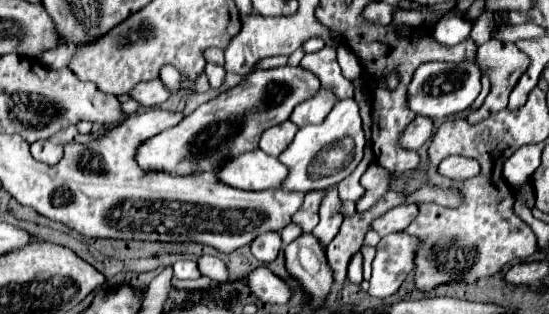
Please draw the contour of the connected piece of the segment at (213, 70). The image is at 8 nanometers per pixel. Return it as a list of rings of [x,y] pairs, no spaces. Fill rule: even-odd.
[[[211,62],[205,66],[205,74],[209,78],[209,86],[211,88],[219,88],[223,84],[223,80],[225,80],[225,70],[221,66],[211,64]]]

